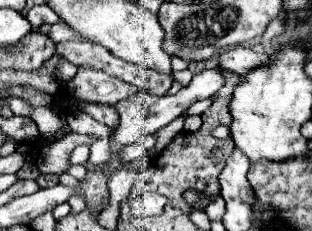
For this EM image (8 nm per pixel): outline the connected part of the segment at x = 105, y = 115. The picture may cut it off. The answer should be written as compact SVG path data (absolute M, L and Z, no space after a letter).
M96 102L96 104L86 104L84 112L90 114L94 120L98 120L98 122L110 126L110 128L114 128L116 122L118 122L116 108L110 106L110 104L100 104L100 102Z

